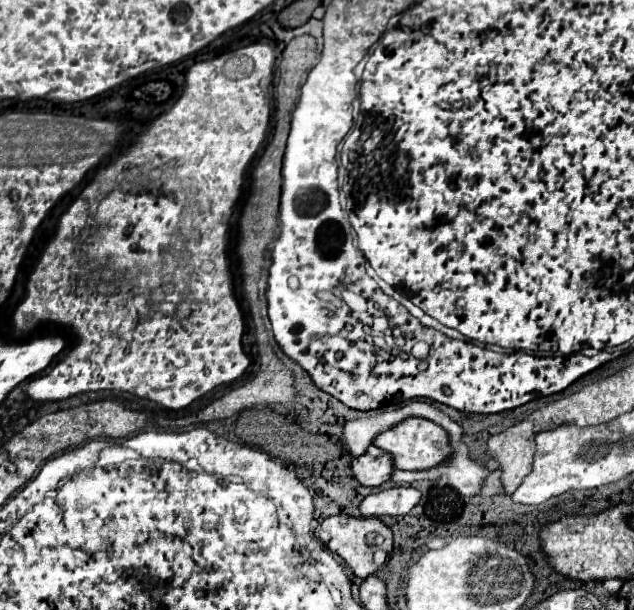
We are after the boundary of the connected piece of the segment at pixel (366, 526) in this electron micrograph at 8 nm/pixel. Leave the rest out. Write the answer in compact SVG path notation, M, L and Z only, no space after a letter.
M334 515L320 523L320 527L316 529L318 539L320 539L320 531L330 533L330 541L326 541L324 545L332 553L342 557L346 561L346 565L354 571L354 575L360 579L366 579L368 575L372 575L374 571L380 569L380 565L374 563L376 551L386 551L386 553L392 551L392 531L376 517L364 519L364 517L350 517L350 515Z

